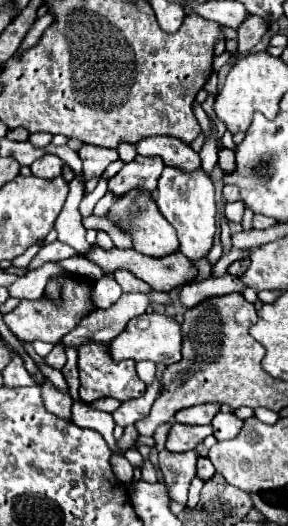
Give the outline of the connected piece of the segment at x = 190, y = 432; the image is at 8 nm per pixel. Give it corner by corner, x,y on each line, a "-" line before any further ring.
172,422
168,438
166,438
166,450
170,452
194,450
210,434
212,432
208,426
186,426
186,424

